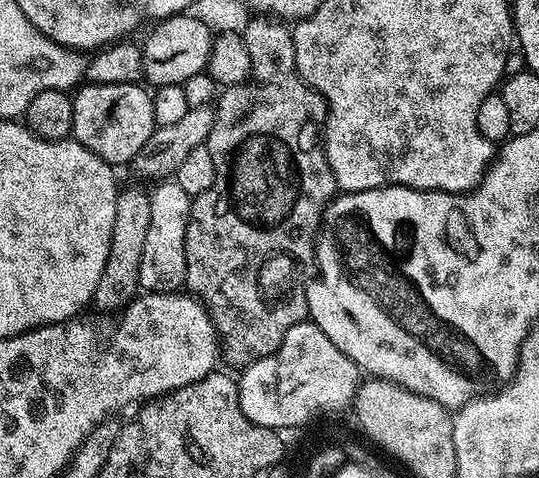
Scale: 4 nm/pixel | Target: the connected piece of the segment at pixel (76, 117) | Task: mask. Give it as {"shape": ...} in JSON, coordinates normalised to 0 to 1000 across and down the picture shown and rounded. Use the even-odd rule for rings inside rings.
{"shape":[[[156,176],[135,203],[135,266],[132,268],[137,293],[173,316],[208,349],[223,349],[234,341],[249,339],[250,328],[269,308],[291,268],[284,241],[282,197],[265,188],[263,176],[249,178],[173,178]]]}

